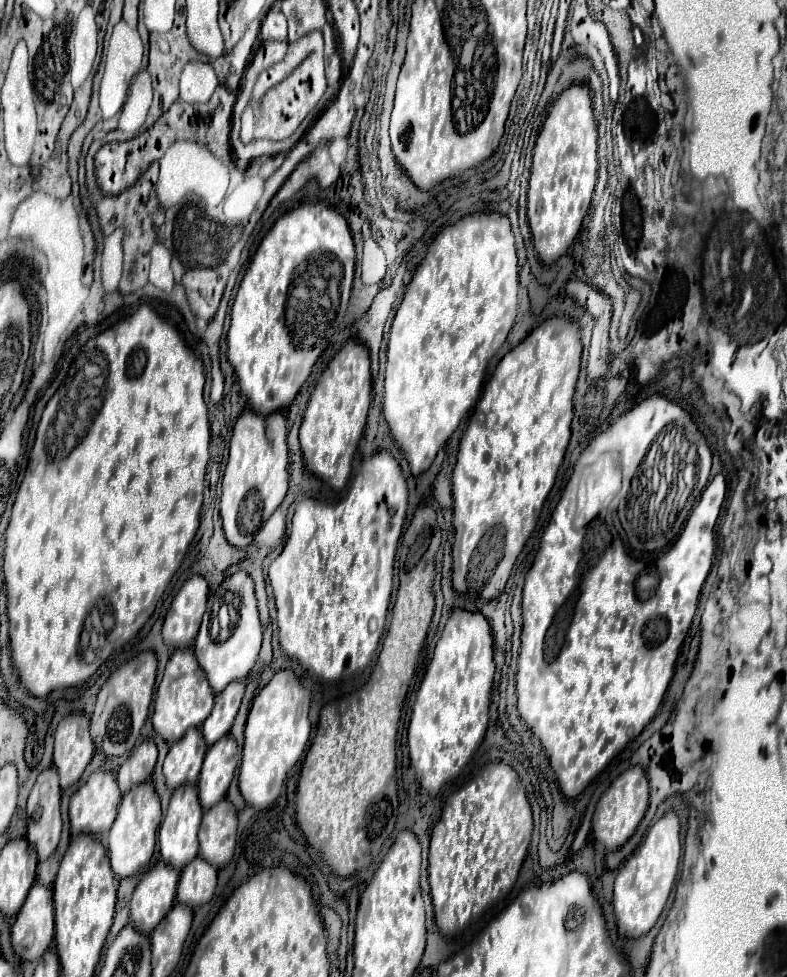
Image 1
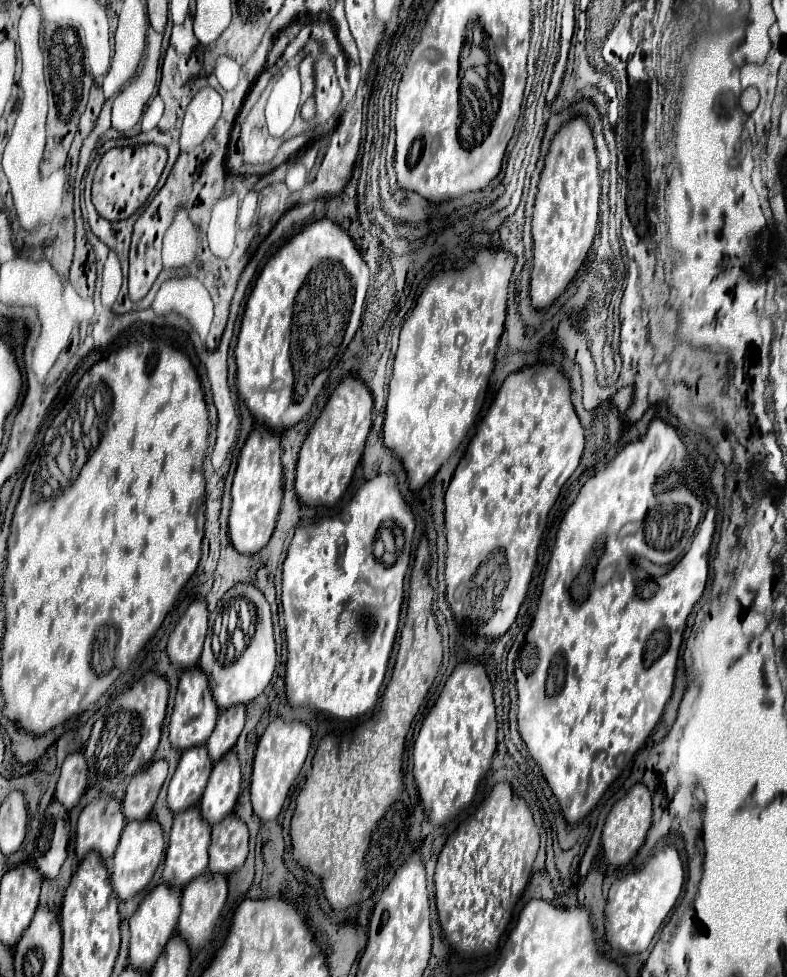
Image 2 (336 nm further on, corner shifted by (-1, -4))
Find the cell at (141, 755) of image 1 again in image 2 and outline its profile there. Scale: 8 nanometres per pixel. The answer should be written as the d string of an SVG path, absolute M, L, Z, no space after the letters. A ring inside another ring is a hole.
M154 760L148 768L132 776L122 800L122 812L126 820L148 818L166 776L168 776L166 760Z

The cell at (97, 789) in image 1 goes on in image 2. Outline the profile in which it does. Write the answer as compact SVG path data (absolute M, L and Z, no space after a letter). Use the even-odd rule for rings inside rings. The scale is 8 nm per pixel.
M92 800L86 804L76 828L76 858L82 860L90 850L96 850L104 860L110 858L124 826L126 818L120 800Z

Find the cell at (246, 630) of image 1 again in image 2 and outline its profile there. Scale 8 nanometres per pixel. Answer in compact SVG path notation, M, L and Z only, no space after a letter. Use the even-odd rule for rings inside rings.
M246 584L246 596L256 608L256 634L252 636L252 640L248 642L240 658L236 658L232 664L220 664L212 656L208 656L206 650L200 656L200 668L206 672L212 696L220 708L252 702L268 686L276 668L276 644L274 644L274 632L272 632L272 620L270 620L270 606L266 598L262 596L262 592L254 588L252 584Z

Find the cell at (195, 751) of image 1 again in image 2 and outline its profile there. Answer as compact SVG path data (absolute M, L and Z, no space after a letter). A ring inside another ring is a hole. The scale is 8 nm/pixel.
M206 746L186 750L168 784L168 808L176 814L198 804L210 772L212 760L208 758Z

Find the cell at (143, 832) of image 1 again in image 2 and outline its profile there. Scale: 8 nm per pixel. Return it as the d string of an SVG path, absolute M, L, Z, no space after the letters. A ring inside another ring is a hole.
M154 818L126 824L114 854L114 870L112 870L112 886L120 900L132 898L152 880L158 862L162 860L162 854L164 854L164 834L162 834L162 826Z

